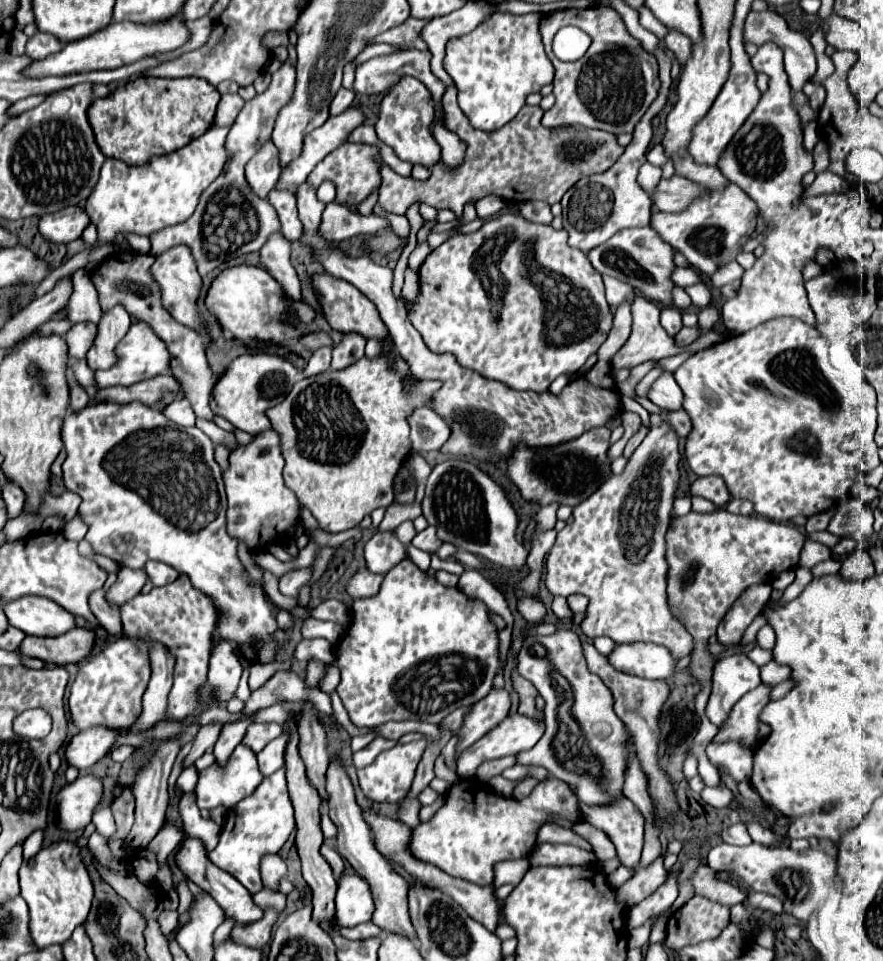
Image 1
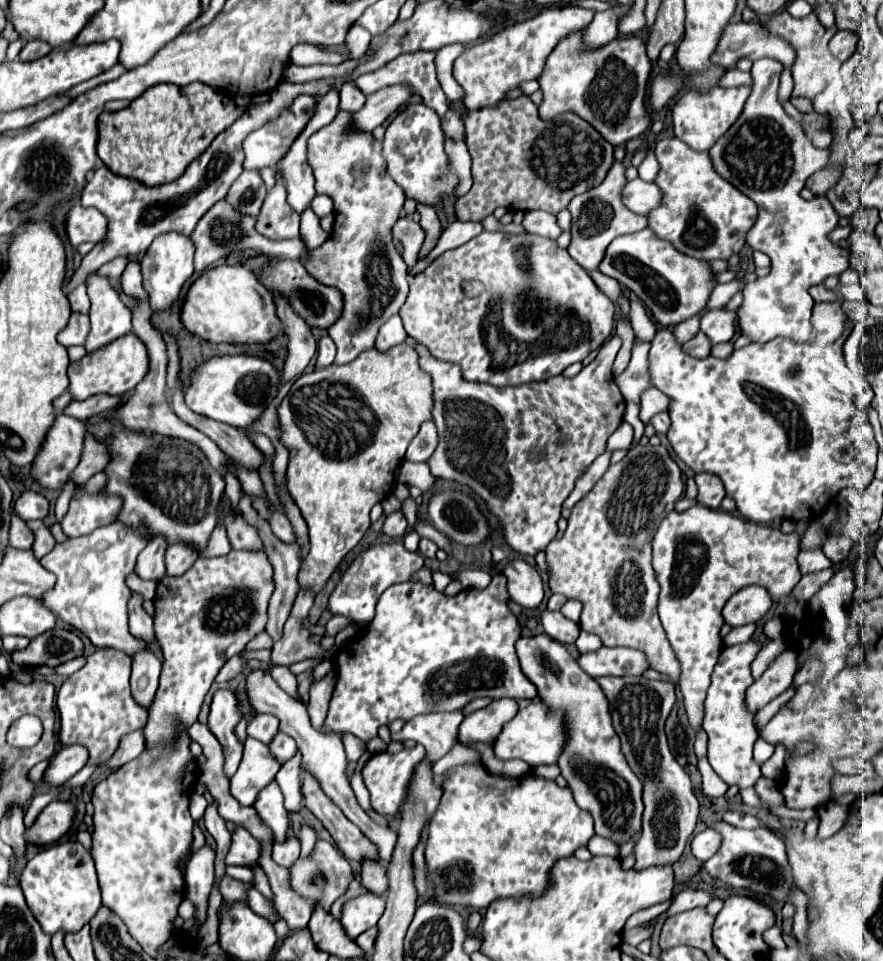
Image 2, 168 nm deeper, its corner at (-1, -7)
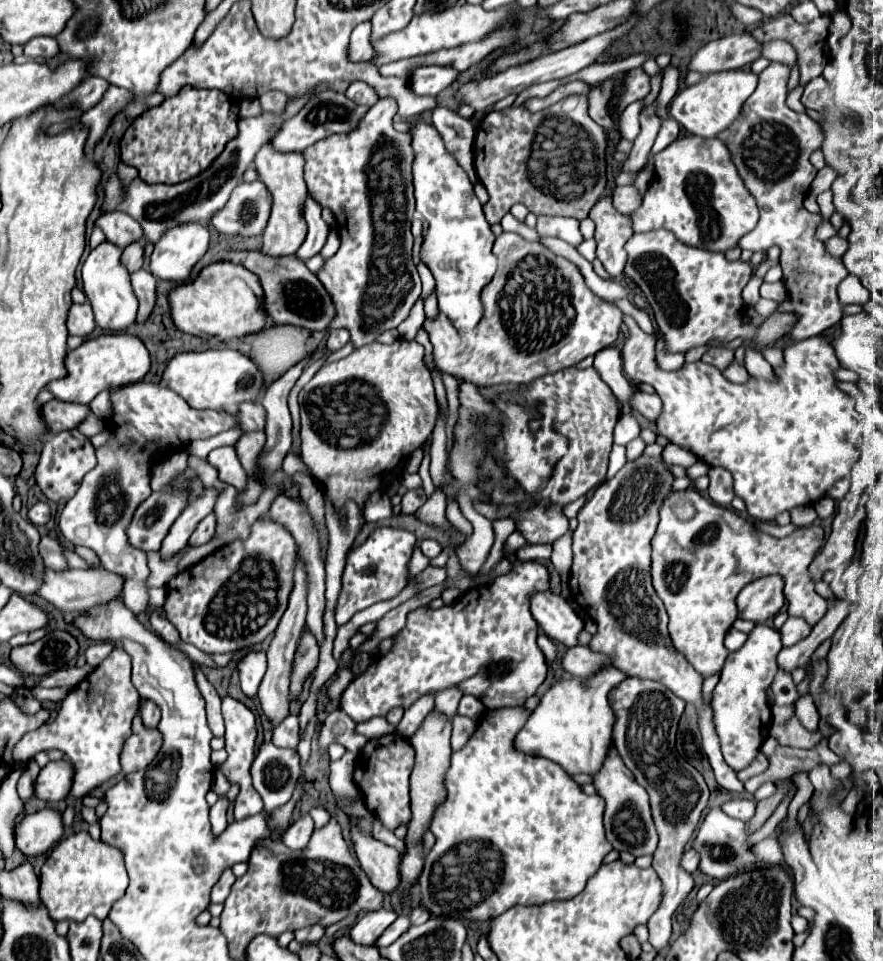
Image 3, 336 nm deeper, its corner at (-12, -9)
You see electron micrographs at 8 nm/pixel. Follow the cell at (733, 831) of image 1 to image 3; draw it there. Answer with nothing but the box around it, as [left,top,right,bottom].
[683,848,699,874]

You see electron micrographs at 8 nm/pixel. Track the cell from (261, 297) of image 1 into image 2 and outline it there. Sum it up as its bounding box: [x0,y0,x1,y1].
[180,266,282,344]

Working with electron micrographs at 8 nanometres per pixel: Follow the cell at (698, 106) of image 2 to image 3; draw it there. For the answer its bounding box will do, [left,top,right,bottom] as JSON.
[669,70,757,138]

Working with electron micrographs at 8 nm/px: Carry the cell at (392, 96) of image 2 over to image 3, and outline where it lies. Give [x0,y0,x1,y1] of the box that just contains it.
[409,66,457,96]

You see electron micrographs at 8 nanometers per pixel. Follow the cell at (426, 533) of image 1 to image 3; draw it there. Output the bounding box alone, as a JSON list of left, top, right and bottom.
[421,540,441,558]

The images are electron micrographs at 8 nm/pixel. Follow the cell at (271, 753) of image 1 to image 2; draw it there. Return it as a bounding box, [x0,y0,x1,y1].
[270,732,298,764]

